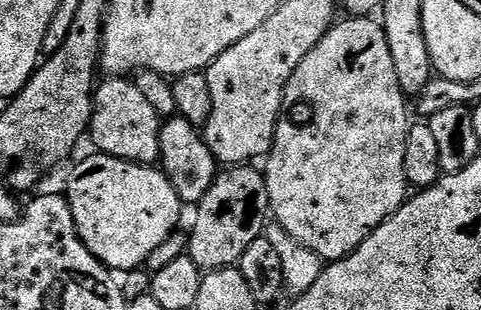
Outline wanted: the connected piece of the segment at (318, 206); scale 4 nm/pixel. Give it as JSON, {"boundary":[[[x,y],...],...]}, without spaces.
{"boundary":[[[348,17],[345,20],[345,23],[337,22],[332,26],[324,34],[322,41],[318,41],[318,45],[314,45],[314,49],[310,49],[310,53],[306,53],[306,57],[300,62],[298,69],[292,74],[290,81],[284,87],[285,100],[289,104],[306,103],[310,114],[307,117],[307,122],[300,126],[285,121],[277,126],[272,150],[266,156],[266,162],[263,164],[265,167],[262,167],[265,194],[267,195],[271,218],[276,218],[273,220],[294,242],[301,243],[307,251],[312,251],[317,257],[325,261],[342,261],[347,255],[358,250],[362,241],[368,237],[368,232],[375,231],[379,223],[383,223],[384,220],[397,214],[400,208],[405,206],[406,196],[410,191],[408,181],[404,178],[404,152],[400,148],[410,127],[408,111],[404,108],[406,96],[400,90],[398,77],[394,73],[394,63],[390,57],[388,42],[384,37],[383,26],[377,20],[375,23],[375,18],[372,17]]]}

